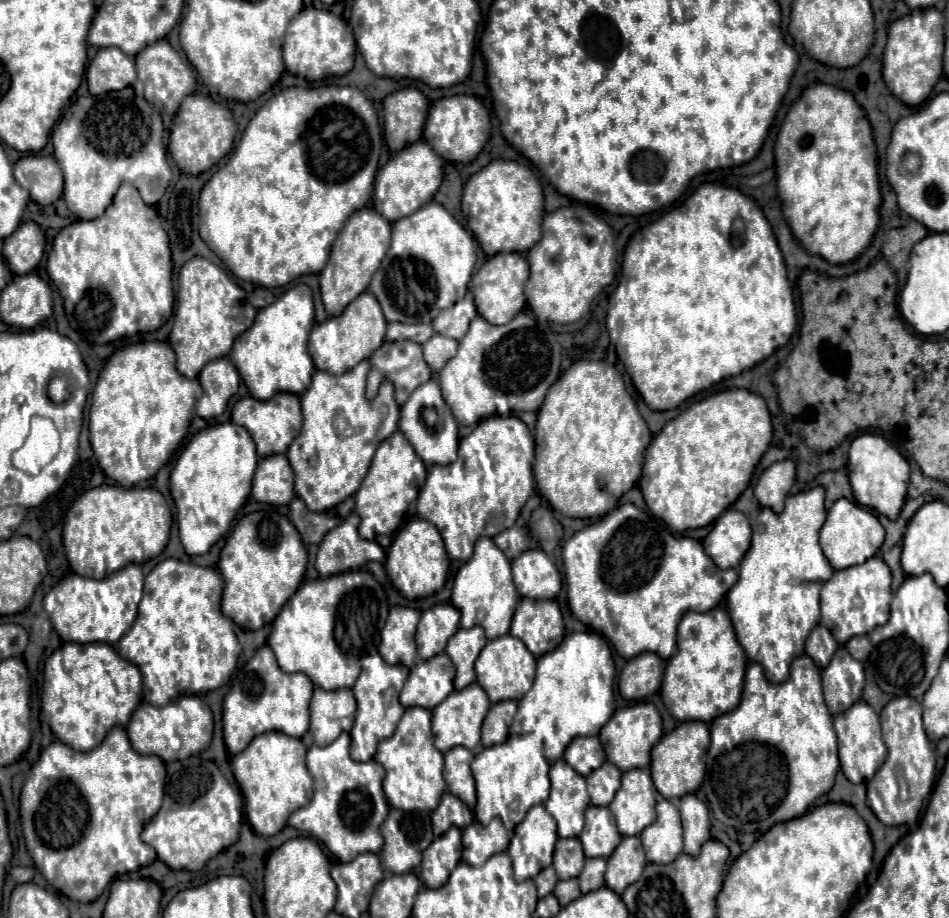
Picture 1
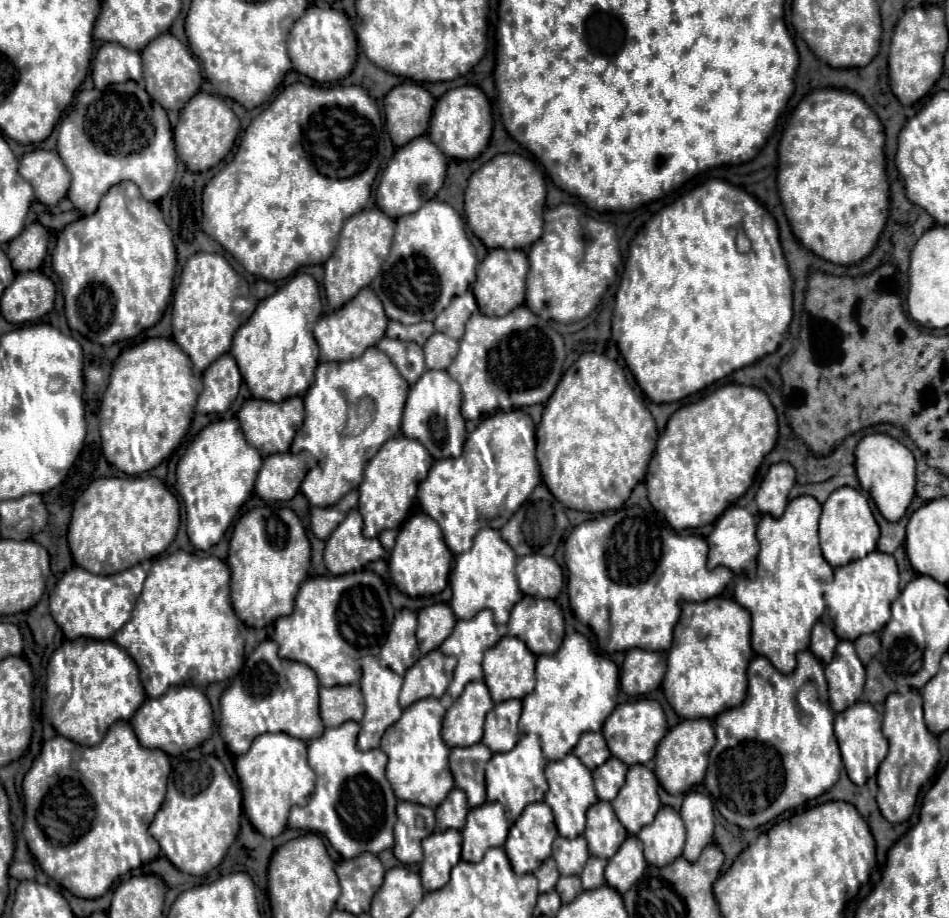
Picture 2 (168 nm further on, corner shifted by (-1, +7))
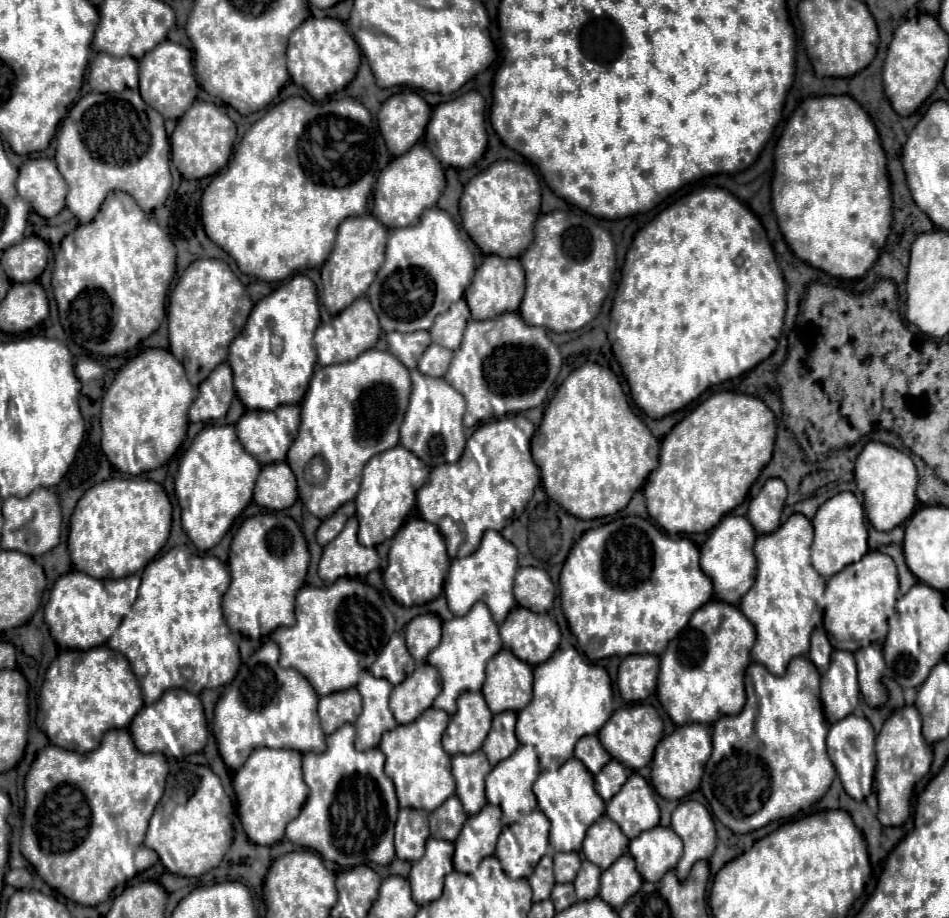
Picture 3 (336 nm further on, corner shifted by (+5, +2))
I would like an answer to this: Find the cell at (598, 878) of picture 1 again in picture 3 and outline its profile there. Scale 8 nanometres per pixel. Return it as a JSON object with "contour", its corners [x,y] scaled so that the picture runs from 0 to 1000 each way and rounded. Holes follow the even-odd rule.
{"contour":[[[621,937],[612,939],[612,948],[608,950],[608,956],[604,961],[610,983],[629,976],[631,954],[633,954],[633,946],[631,943],[625,943],[625,939],[621,939]]]}

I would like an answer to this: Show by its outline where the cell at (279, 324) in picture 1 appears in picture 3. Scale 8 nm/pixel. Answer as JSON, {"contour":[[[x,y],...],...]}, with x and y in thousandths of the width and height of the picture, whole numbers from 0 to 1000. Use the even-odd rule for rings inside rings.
{"contour":[[[319,298],[309,301],[269,331],[258,357],[241,379],[241,399],[246,403],[248,425],[262,447],[290,447],[298,440],[317,440],[326,423],[330,397],[334,394],[330,364],[336,351],[334,314],[330,305]],[[288,364],[296,366],[300,373],[294,388],[286,383]]]}

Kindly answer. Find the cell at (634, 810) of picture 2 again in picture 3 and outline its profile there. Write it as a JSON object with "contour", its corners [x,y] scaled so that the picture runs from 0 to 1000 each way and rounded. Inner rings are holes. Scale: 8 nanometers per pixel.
{"contour":[[[665,843],[652,865],[640,874],[640,889],[654,900],[661,913],[671,913],[671,908],[694,898],[690,861],[673,843]]]}

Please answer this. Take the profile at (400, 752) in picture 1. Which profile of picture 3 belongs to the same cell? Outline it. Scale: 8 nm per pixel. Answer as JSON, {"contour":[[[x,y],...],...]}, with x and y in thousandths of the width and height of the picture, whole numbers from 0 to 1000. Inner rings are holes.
{"contour":[[[452,771],[437,786],[418,791],[416,795],[404,800],[399,815],[408,826],[406,843],[416,854],[423,880],[444,880],[456,885],[460,878],[465,878],[465,874],[469,874],[469,869],[475,869],[479,865],[475,826],[473,821],[469,821],[465,813],[465,802],[471,789],[473,789],[473,778],[460,771]]]}

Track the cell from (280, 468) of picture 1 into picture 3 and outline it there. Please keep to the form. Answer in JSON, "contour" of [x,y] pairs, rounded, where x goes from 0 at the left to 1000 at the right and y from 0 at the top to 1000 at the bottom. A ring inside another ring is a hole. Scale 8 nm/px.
{"contour":[[[302,503],[281,505],[269,527],[267,545],[283,556],[300,556],[313,545],[313,523]]]}

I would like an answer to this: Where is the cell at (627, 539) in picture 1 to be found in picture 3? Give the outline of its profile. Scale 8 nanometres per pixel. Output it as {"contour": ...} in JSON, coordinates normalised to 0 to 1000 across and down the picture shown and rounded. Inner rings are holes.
{"contour":[[[673,562],[650,564],[650,566],[642,569],[642,571],[635,571],[633,575],[616,580],[604,593],[604,597],[602,597],[602,601],[600,601],[600,606],[597,606],[595,614],[593,614],[591,630],[589,630],[589,641],[591,641],[591,660],[593,660],[595,673],[600,678],[600,684],[606,691],[612,708],[616,710],[616,715],[621,719],[633,719],[633,717],[642,717],[642,715],[663,715],[663,712],[699,712],[705,697],[709,697],[724,682],[726,669],[730,669],[730,664],[739,662],[751,649],[749,632],[737,619],[737,599],[734,599],[734,595],[724,586],[705,586],[705,584],[701,584],[694,573],[690,573],[688,569],[678,566]]]}

